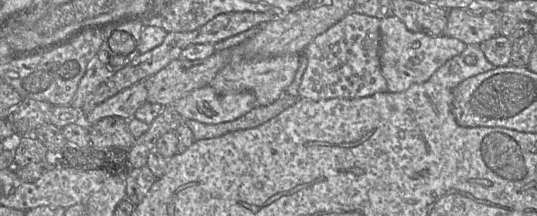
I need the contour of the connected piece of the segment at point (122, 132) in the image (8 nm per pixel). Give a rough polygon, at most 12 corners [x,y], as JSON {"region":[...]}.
{"region":[[108,116],[88,126],[95,148],[129,150],[128,120]]}

